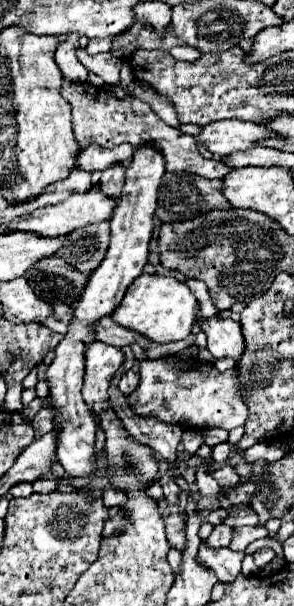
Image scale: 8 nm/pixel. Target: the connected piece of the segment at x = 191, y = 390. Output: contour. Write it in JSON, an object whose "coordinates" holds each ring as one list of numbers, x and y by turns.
{"coordinates":[[178,358,172,360,144,360,140,362,140,384,128,396,130,408,140,416,154,416,168,424,188,420,194,428,224,428,232,430,242,426,248,418,248,406,242,398,238,370,218,372,212,364,186,366]]}

